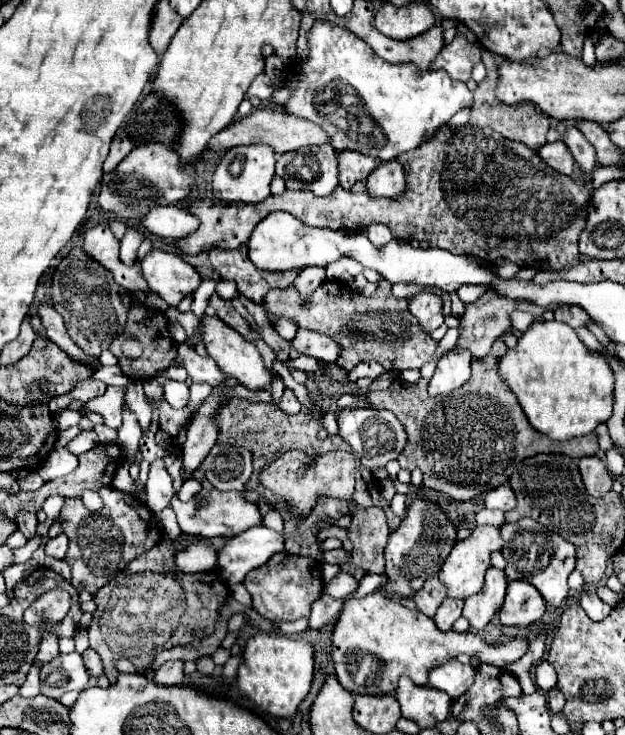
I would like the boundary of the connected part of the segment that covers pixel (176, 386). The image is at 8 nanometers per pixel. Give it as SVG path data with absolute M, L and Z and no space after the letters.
M167 381L165 383L165 401L175 409L187 407L189 387L185 383L179 383L179 381Z

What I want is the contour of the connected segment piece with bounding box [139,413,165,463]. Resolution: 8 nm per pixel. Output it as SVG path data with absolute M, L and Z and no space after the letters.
M152 413L152 423L147 431L143 433L140 440L139 448L143 454L143 458L150 463L158 458L163 458L165 449L159 447L155 436L159 430L159 415Z

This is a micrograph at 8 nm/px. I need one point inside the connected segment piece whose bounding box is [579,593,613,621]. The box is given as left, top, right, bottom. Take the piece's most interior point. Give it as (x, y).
(596, 609)

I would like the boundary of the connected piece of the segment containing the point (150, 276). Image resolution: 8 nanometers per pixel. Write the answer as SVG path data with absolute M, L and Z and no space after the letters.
M159 249L147 253L141 259L141 267L151 291L161 295L171 307L179 305L183 297L193 295L203 281L193 265L175 253Z

